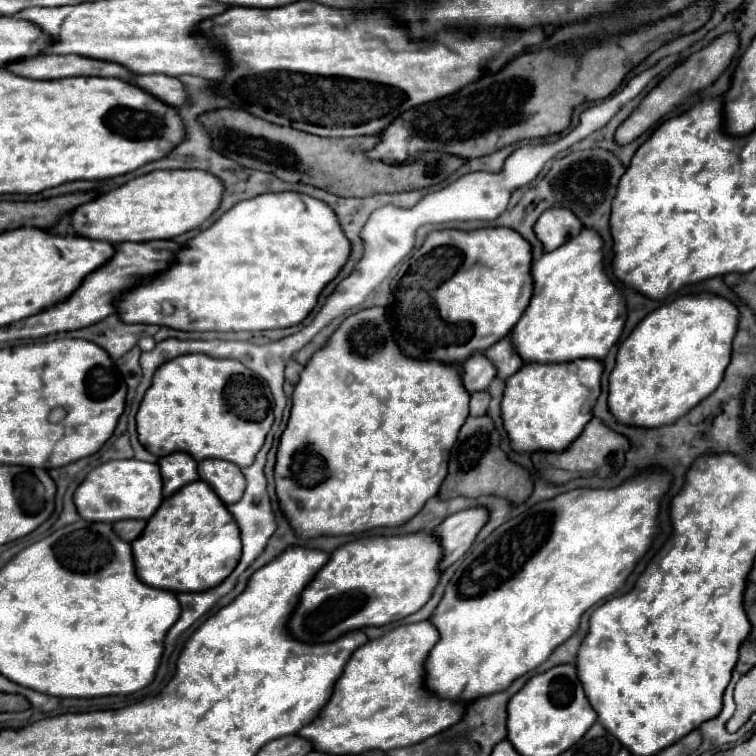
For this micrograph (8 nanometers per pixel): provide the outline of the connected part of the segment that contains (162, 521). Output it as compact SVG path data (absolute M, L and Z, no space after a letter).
M203 480L191 482L165 498L147 522L143 536L131 546L139 580L171 592L201 592L217 586L233 572L241 556L235 518Z

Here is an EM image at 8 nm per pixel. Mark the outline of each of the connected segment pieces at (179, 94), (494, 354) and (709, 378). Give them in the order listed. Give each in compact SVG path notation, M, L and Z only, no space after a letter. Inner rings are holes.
M139 74L139 76L131 76L129 82L139 84L139 88L147 88L147 92L151 92L153 96L159 96L159 100L163 100L163 104L181 106L187 100L187 92L185 92L183 84L179 82L179 78L173 78L173 76Z
M509 336L503 338L501 342L493 344L493 346L485 352L485 356L495 364L495 368L497 368L497 378L499 378L499 380L507 380L509 376L513 376L513 374L523 366L523 362L519 360L519 356L513 352L513 348L511 348L511 344L509 344Z
M699 294L699 296L679 296L671 304L663 304L619 346L615 368L609 374L609 396L607 406L613 418L625 426L637 428L659 428L673 424L677 418L687 414L703 398L707 398L721 382L723 372L731 360L731 340L735 336L737 308L719 296Z

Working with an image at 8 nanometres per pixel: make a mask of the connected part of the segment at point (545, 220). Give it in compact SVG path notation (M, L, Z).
M551 208L543 212L535 224L535 236L543 244L543 252L551 252L565 244L571 236L581 232L579 218L565 208Z

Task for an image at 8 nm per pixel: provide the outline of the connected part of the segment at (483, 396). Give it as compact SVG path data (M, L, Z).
M475 392L475 396L471 396L471 404L469 404L469 416L483 416L487 412L489 406L489 394L483 392Z

